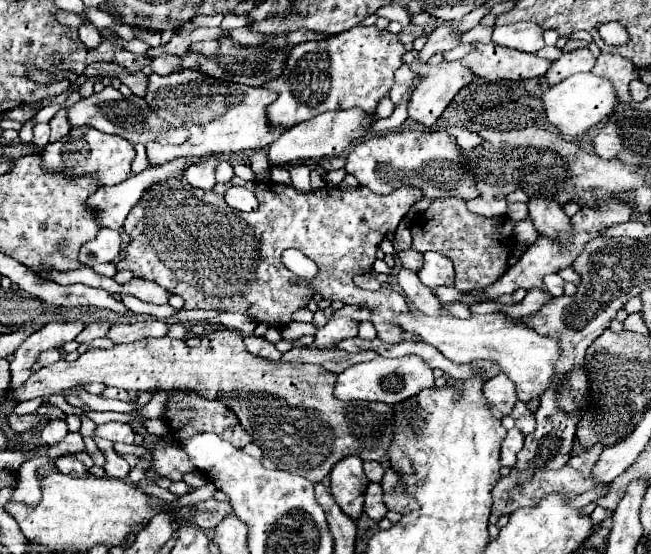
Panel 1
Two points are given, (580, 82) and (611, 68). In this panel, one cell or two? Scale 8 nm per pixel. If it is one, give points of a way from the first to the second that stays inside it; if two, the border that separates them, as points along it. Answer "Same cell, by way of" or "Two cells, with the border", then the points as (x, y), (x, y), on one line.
Two cells, with the border (592, 72), (595, 72), (600, 76), (606, 77), (609, 81), (611, 81), (611, 83), (616, 87), (620, 102)

